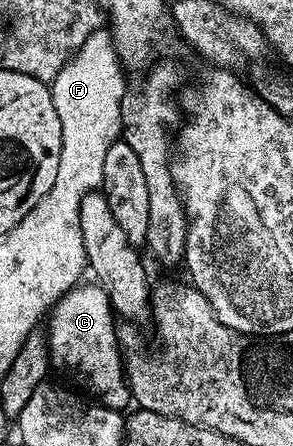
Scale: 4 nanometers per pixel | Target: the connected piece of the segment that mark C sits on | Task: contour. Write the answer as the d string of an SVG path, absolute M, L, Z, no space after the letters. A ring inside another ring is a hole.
M96 282L86 283L79 283L65 292L49 311L50 362L64 375L71 376L75 380L73 383L97 403L105 408L122 410L126 403L131 403L132 397L130 387L126 385L124 353L118 343L116 323L114 324L116 313L110 307L106 291Z

